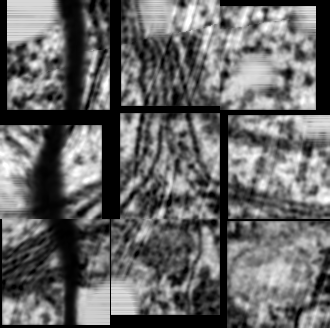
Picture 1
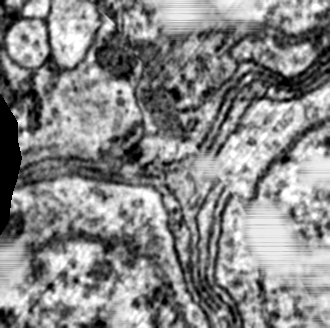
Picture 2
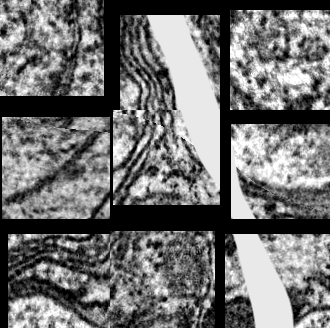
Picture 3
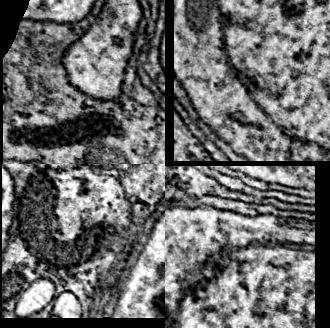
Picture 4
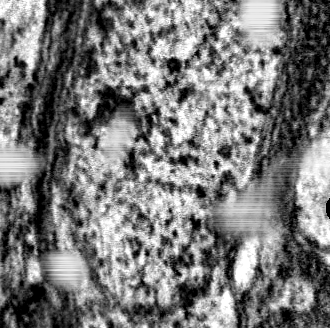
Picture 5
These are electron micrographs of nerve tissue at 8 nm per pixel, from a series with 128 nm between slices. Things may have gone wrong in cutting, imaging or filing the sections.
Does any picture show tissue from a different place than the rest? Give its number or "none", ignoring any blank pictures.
5

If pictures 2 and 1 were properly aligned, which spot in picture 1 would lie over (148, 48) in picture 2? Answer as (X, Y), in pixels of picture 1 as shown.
(166, 264)

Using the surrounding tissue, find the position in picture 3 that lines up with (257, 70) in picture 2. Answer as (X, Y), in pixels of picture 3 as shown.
(79, 266)

